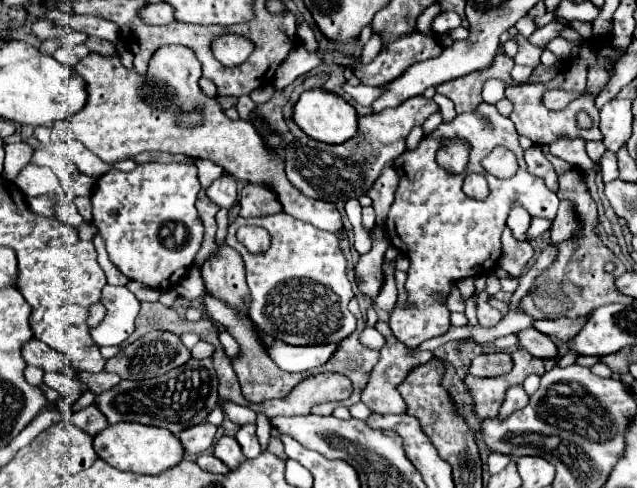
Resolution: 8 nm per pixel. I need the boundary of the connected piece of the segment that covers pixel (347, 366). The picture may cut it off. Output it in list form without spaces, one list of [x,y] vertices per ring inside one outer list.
[[[355,298],[349,302],[350,311],[355,315],[357,320],[357,329],[339,343],[339,351],[335,351],[335,355],[325,363],[325,367],[321,367],[321,371],[337,371],[337,373],[347,373],[347,377],[353,381],[353,393],[347,401],[341,401],[341,403],[325,403],[325,405],[319,405],[315,411],[317,415],[331,415],[335,407],[339,405],[345,405],[345,407],[351,407],[353,403],[359,401],[359,395],[361,391],[365,389],[367,381],[369,381],[369,373],[371,369],[375,367],[377,359],[379,359],[379,353],[361,345],[359,343],[359,333],[365,329],[365,322],[362,319],[362,313],[360,311],[358,302]]]

